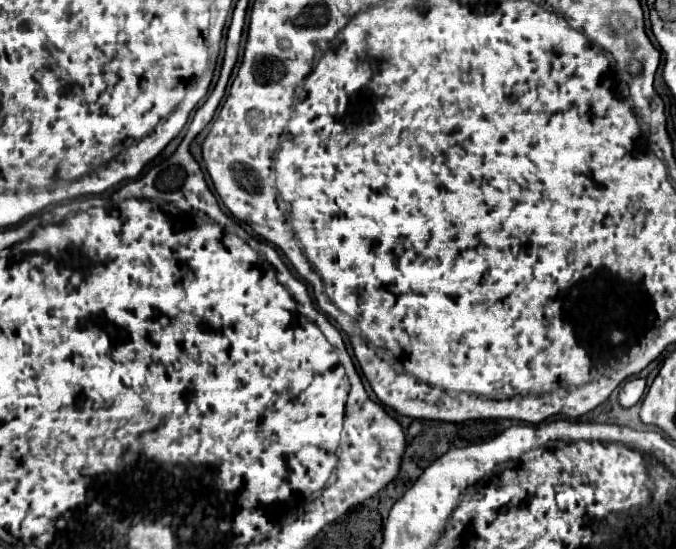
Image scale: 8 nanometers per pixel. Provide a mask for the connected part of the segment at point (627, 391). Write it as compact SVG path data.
M633 378L633 380L629 380L619 390L619 404L623 408L631 408L643 396L643 390L645 390L645 378Z

